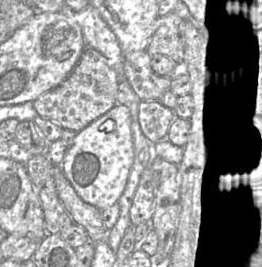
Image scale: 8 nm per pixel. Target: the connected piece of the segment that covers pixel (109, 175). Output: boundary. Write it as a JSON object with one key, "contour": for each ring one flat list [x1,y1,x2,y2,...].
{"contour":[[116,104,108,113,78,132,60,168,78,196,99,211,118,203,134,162,132,117,126,106]]}

